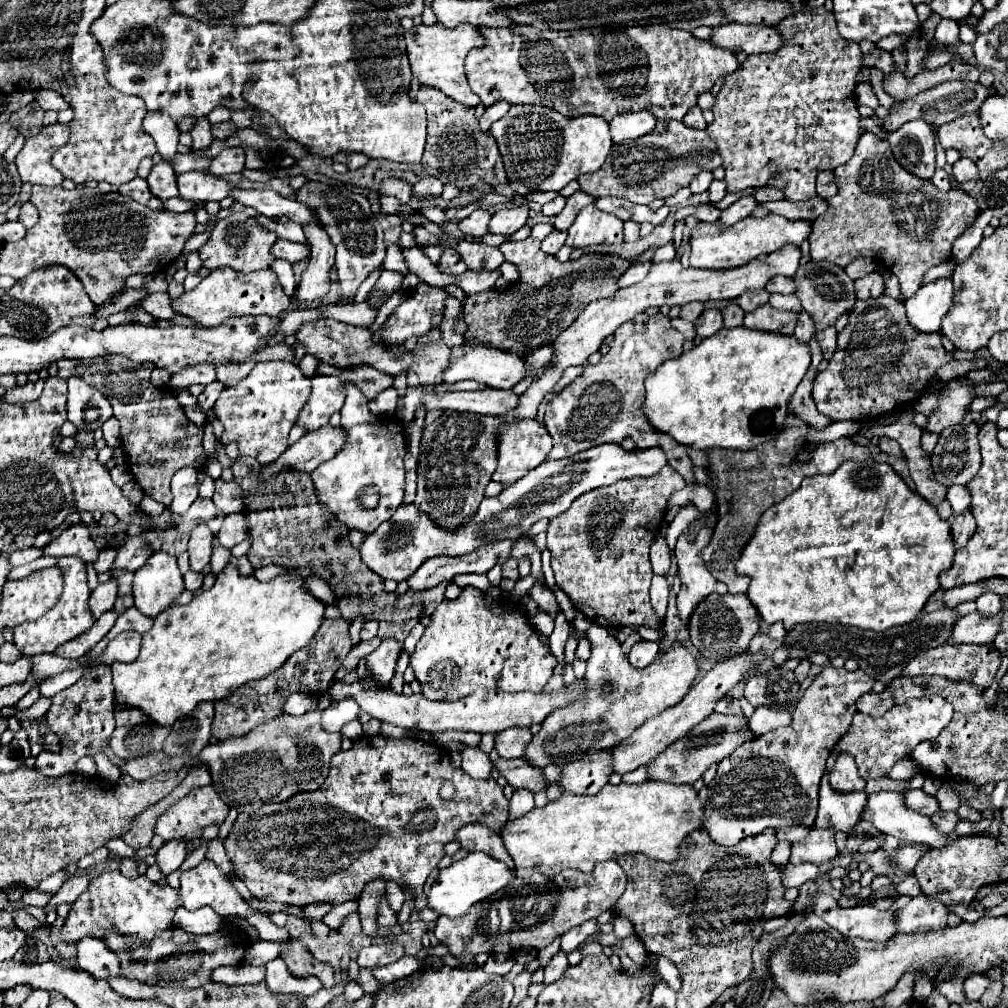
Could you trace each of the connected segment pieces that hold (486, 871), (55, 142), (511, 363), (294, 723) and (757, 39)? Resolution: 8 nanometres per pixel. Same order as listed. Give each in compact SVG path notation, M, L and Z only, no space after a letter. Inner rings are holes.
M469 853L465 859L455 861L447 869L439 871L439 875L427 895L427 907L431 907L437 915L447 915L453 919L463 917L465 913L469 913L469 909L475 903L497 893L511 881L513 881L513 871L507 865L503 865L501 861L495 861L493 857L489 857L485 853Z
M53 123L51 125L51 131L49 127L43 127L35 137L29 137L25 139L25 145L23 149L19 151L17 159L15 159L15 165L19 169L19 175L21 175L21 181L23 183L37 183L37 185L61 185L63 181L63 175L51 167L51 155L57 147L65 145L65 141L69 141L69 127L67 125L61 125L61 123Z
M459 345L459 347L451 347L451 355L449 355L449 363L443 369L443 383L453 385L465 379L473 379L479 383L485 383L487 387L495 387L495 389L511 389L515 383L519 383L525 375L525 363L521 357L517 357L515 353L505 353L501 349L489 349L489 347L481 347L481 345Z
M319 711L305 713L301 717L283 713L269 725L259 725L243 737L231 737L227 741L207 745L203 753L193 759L169 757L163 751L151 753L149 757L135 757L121 767L121 775L147 779L157 775L159 771L205 763L211 771L213 787L217 789L221 799L229 807L235 807L239 813L251 813L261 809L261 805L287 801L299 791L315 791L325 781L325 777L329 775L331 757L341 751L341 733L327 733L321 727L319 715Z
M721 25L713 29L713 39L717 47L723 49L739 49L747 55L751 53L773 53L781 49L783 37L775 27L759 27L759 25Z

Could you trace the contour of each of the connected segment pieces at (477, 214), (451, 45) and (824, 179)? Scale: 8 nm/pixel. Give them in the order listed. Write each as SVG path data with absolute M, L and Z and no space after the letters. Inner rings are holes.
M479 209L479 211L473 211L467 219L459 221L459 229L465 233L465 235L471 235L471 237L483 237L489 233L489 213Z
M441 23L435 25L417 25L405 33L407 43L407 57L411 65L411 75L421 83L435 89L441 89L445 95L449 95L453 101L477 107L481 101L479 97L469 89L467 75L465 75L465 57L467 53L483 45L483 37L473 25L457 25L455 29L445 29Z
M824 170L818 173L816 178L816 195L819 197L833 197L837 193L837 185L833 181L833 173Z

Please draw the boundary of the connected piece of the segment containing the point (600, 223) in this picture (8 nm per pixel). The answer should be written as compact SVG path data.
M587 205L567 231L565 245L569 247L589 247L597 243L621 243L623 241L623 221L615 215L601 213L595 205Z

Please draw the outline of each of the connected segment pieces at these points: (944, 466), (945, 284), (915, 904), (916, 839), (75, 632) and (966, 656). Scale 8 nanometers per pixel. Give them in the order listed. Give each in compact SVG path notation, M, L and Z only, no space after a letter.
M951 425L949 433L939 433L939 441L931 453L933 473L941 485L967 485L981 467L977 441L979 425Z
M937 279L923 285L911 299L905 301L909 323L921 333L941 329L941 319L949 311L953 299L951 279Z
M917 895L897 911L897 933L929 933L945 929L947 915L945 905L931 901L925 895Z
M879 791L879 793L871 793L867 797L867 805L861 813L861 819L865 821L871 821L879 833L883 835L893 835L897 837L899 841L907 841L907 843L921 843L921 845L929 845L929 847L945 847L949 845L953 839L957 839L955 833L949 833L949 835L941 835L939 831L935 831L933 823L929 817L925 815L919 815L919 813L913 813L907 805L905 805L905 799L903 799L903 793L897 793L897 791Z
M59 557L57 569L61 569L61 573L65 573L65 585L63 585L63 593L61 593L57 605L53 609L49 609L49 613L39 617L37 621L25 621L25 625L17 625L17 629L13 629L13 641L23 655L55 653L55 649L59 645L79 637L95 623L95 617L87 603L91 591L87 587L85 563L79 557Z
M939 645L917 655L905 667L903 675L941 675L947 679L965 679L977 687L987 689L993 683L993 677L999 669L999 651L989 645Z

